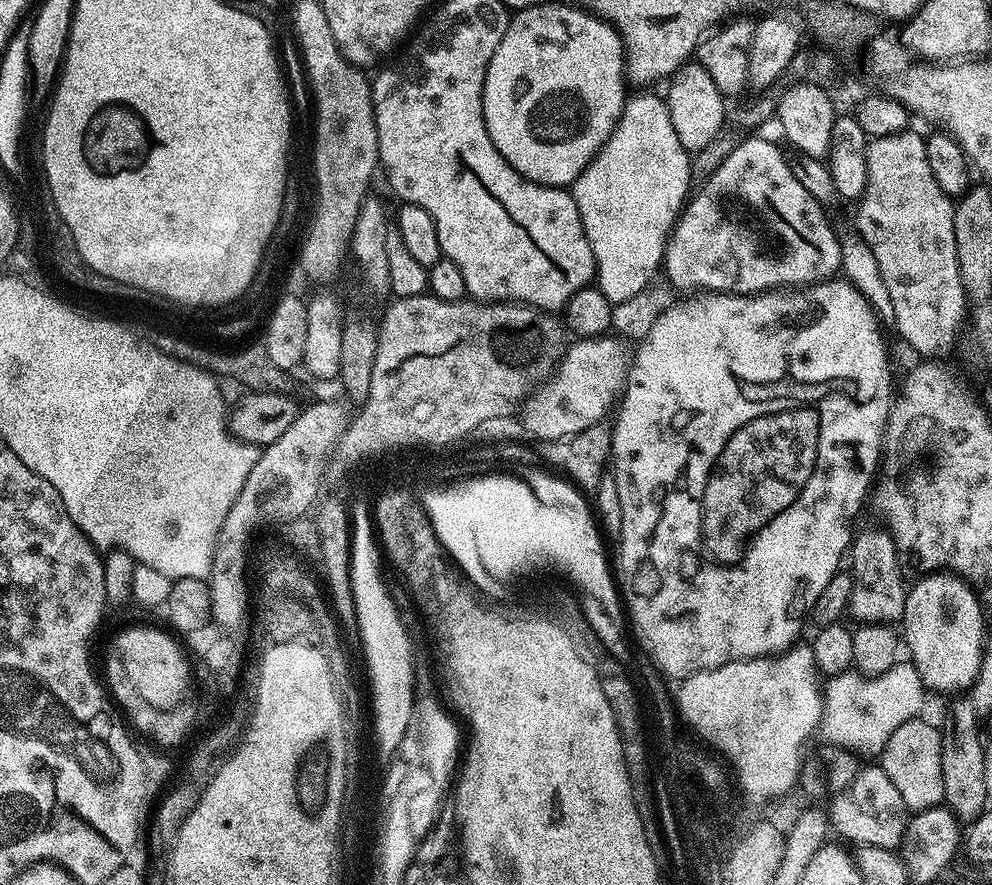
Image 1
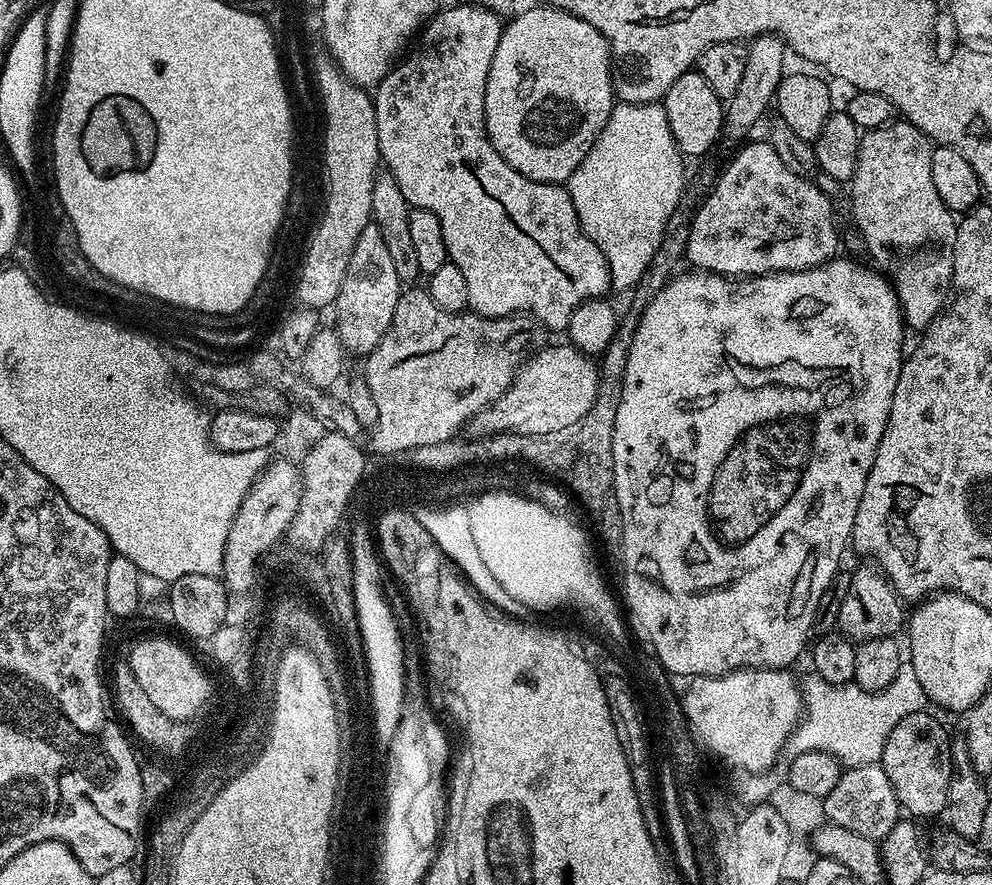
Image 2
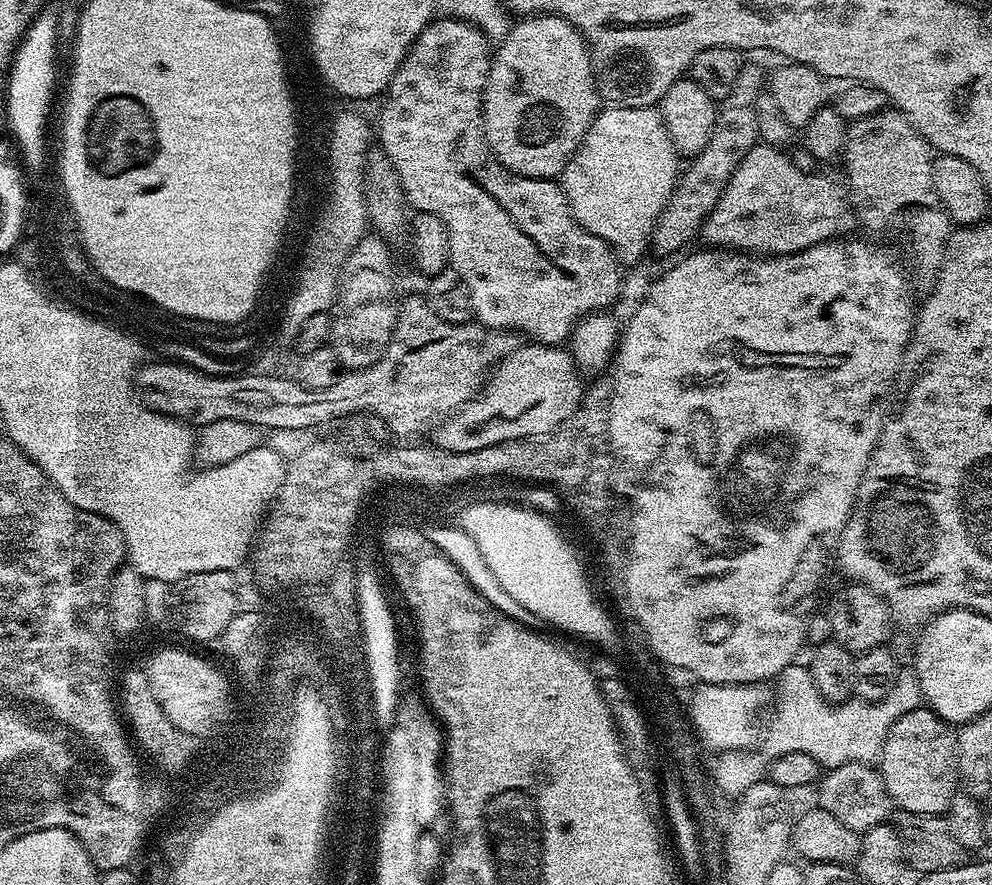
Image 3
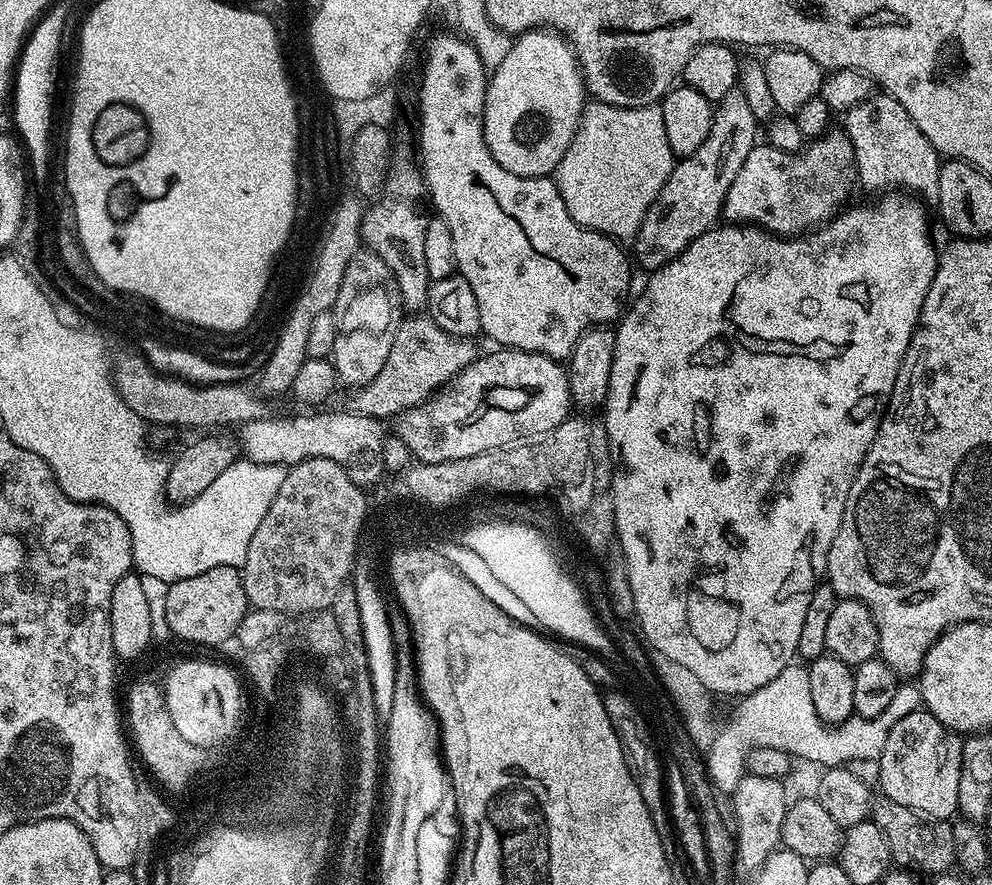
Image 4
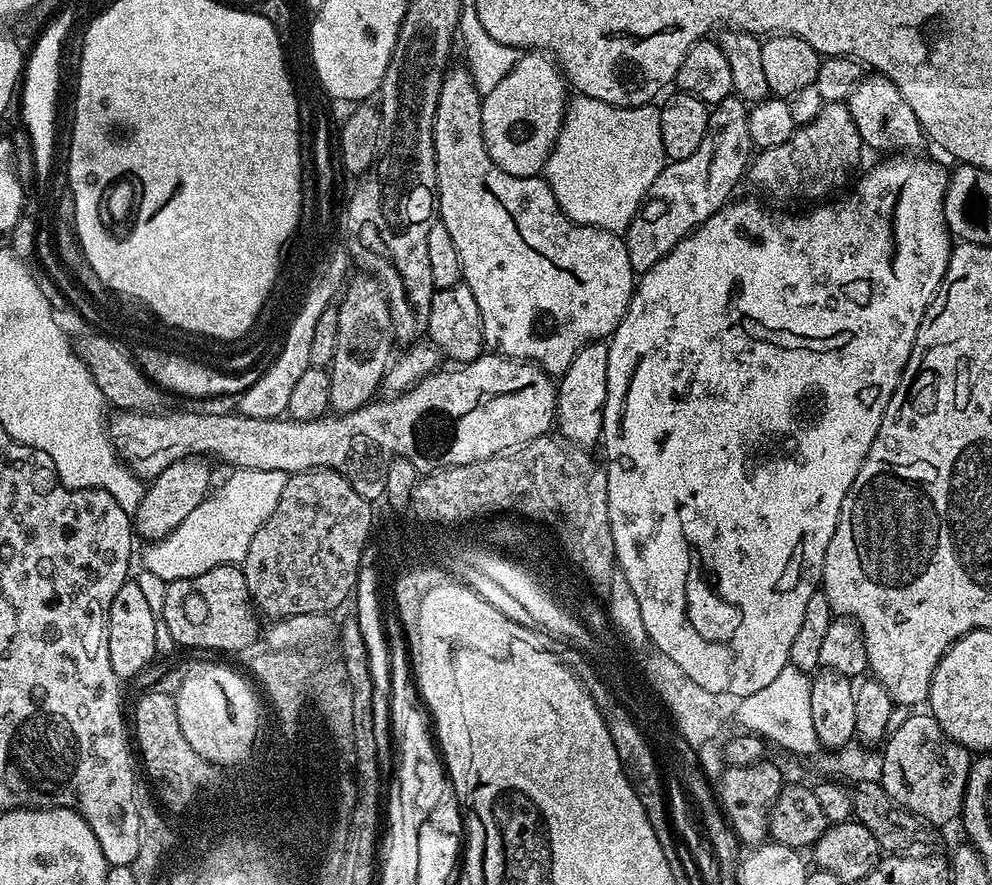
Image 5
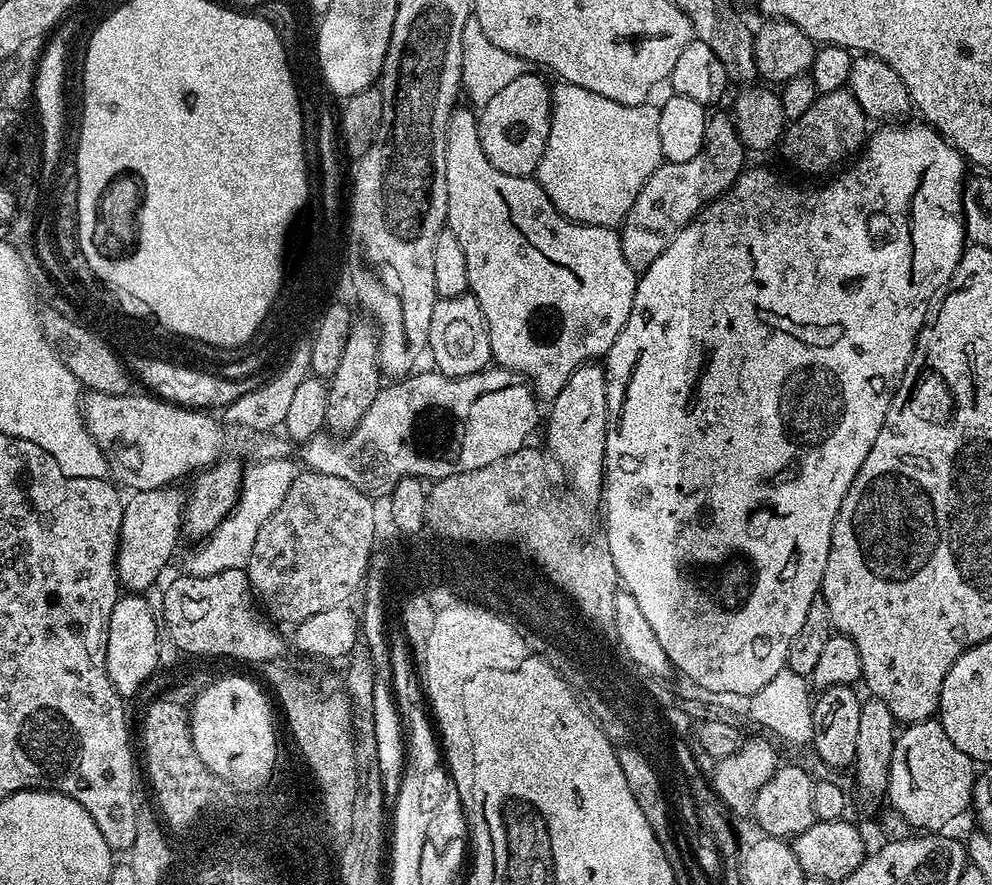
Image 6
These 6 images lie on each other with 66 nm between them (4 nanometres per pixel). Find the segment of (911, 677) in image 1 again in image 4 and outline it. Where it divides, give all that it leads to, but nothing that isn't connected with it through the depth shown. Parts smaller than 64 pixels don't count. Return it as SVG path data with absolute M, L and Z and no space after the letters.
M793 662L780 671L778 678L766 682L766 686L754 690L735 705L739 711L736 724L740 726L740 734L744 732L742 739L752 736L752 740L764 740L764 748L768 744L784 744L784 752L792 748L788 755L793 758L801 757L812 764L834 768L851 765L851 760L879 761L890 730L903 716L917 711L921 704L919 687L915 683L904 682L897 687L894 702L890 702L882 715L875 718L853 715L851 720L832 727L818 718L818 710L814 710L807 667Z

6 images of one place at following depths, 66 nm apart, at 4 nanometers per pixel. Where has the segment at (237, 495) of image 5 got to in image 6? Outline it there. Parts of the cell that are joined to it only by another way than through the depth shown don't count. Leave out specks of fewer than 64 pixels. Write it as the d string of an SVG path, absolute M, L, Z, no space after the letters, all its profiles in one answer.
M285 458L283 460L261 460L259 462L253 463L253 468L250 467L245 471L244 474L244 486L240 493L240 503L237 504L236 508L232 511L232 513L221 522L218 527L212 532L212 535L207 537L206 542L201 543L204 544L200 549L197 550L196 553L193 554L192 557L189 558L188 561L185 562L183 571L190 576L209 576L210 574L218 574L222 570L234 570L235 568L247 569L248 567L248 559L251 556L251 550L254 548L255 539L258 538L258 530L262 530L262 526L266 522L266 518L270 518L270 514L274 514L274 510L278 510L278 506L282 506L282 498L286 498L286 490L290 490L290 486L294 482L294 478L298 474L298 468L295 468L294 465L291 464L291 459Z

